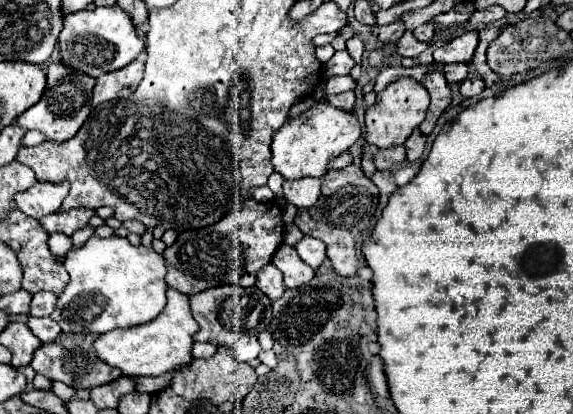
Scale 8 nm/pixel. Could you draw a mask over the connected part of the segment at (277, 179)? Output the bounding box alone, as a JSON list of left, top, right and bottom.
[268,172,284,200]

